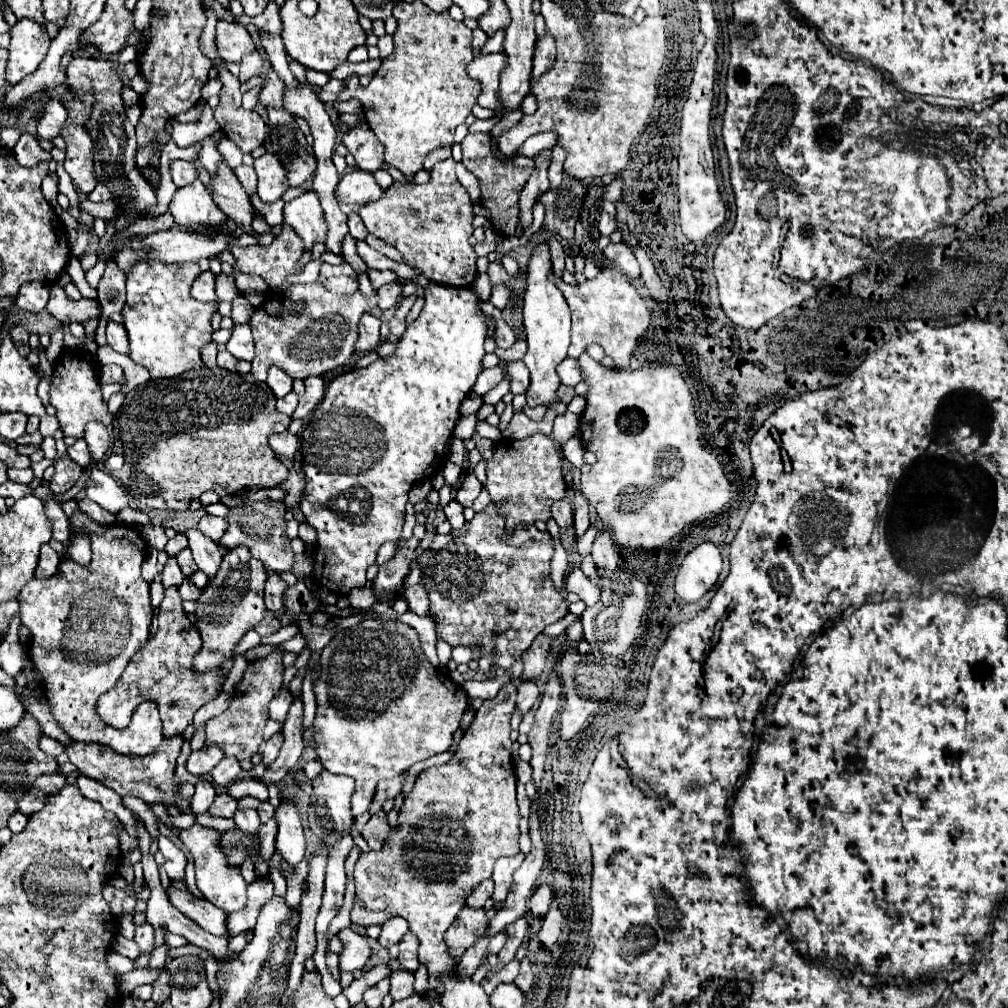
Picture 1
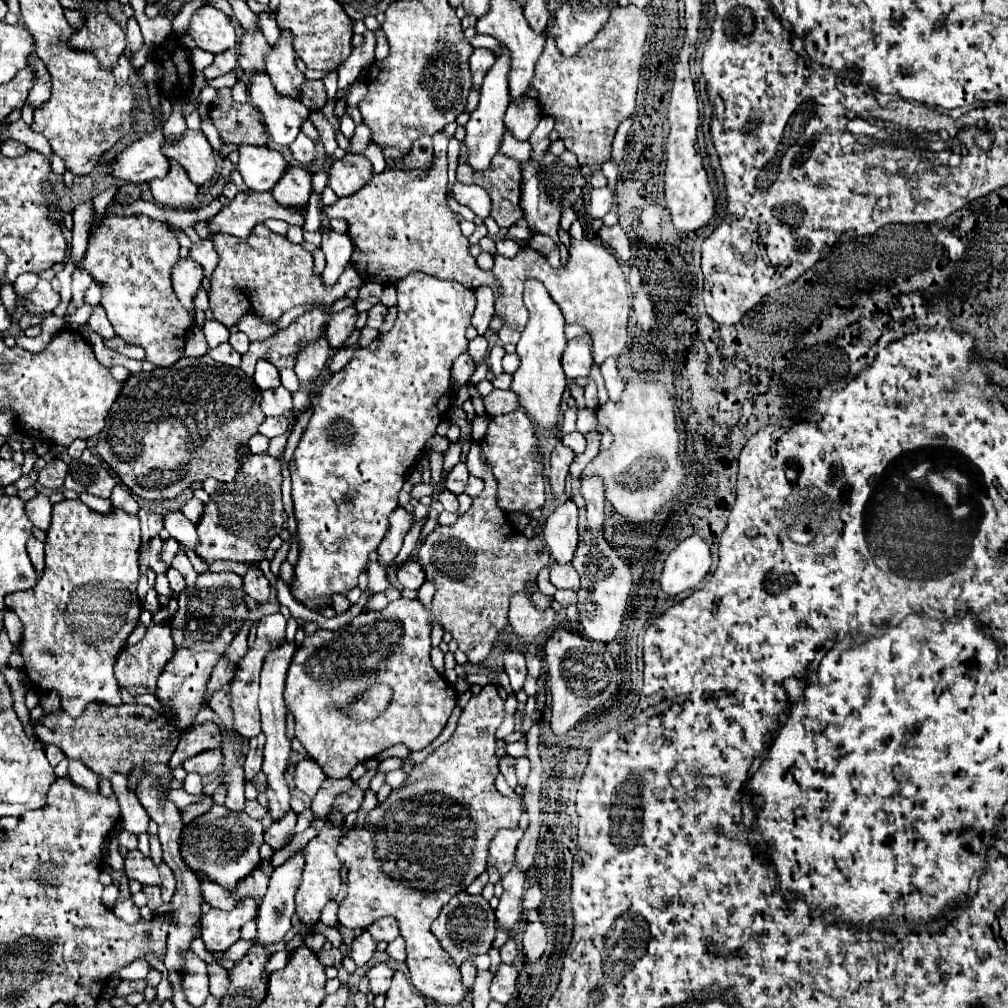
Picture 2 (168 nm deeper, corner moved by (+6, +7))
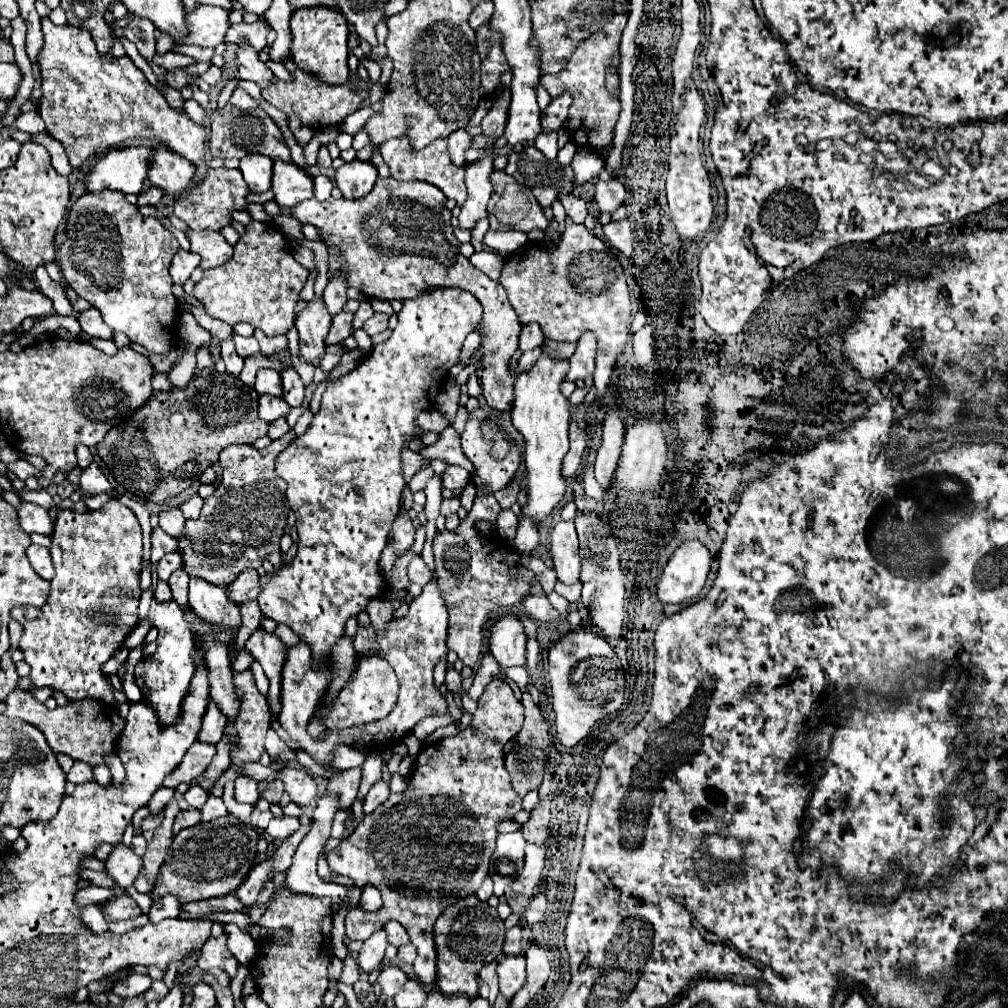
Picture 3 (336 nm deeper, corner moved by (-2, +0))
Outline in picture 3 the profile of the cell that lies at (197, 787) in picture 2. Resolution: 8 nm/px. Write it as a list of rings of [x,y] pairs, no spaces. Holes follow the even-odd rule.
[[[192,784],[186,792],[184,792],[184,800],[188,802],[190,808],[202,808],[204,806],[204,800],[208,798],[208,792],[204,792],[200,786]]]

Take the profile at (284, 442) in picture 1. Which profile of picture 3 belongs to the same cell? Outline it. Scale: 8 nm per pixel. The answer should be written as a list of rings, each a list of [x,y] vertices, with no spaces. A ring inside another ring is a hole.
[[[286,418],[274,420],[274,422],[270,424],[270,428],[268,428],[268,436],[270,436],[272,440],[276,440],[276,438],[284,436],[286,432],[288,432],[288,422],[286,422]]]

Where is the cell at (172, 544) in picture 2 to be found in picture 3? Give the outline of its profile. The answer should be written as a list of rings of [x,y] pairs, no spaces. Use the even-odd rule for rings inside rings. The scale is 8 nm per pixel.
[[[170,552],[170,554],[166,554],[164,558],[158,560],[158,564],[156,564],[156,574],[158,574],[160,580],[168,580],[168,576],[170,576],[174,570],[178,570],[178,568],[182,568],[182,554]]]

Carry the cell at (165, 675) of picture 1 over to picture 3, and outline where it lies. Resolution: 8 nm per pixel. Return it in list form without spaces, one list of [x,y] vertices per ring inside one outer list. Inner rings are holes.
[[[158,580],[158,582],[152,586],[152,592],[154,592],[156,600],[162,600],[162,602],[166,602],[166,600],[172,600],[172,594],[170,594],[170,586],[168,586],[168,582],[162,582],[162,580]]]

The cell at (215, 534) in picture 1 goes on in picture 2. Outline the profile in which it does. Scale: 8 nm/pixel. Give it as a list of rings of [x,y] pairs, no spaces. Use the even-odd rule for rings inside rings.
[[[192,497],[192,499],[182,507],[182,513],[184,513],[192,523],[198,523],[200,517],[204,515],[204,503],[198,501],[196,497]]]

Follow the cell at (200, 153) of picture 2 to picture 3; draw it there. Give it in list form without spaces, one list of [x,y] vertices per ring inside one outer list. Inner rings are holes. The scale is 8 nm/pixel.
[[[42,18],[42,34],[44,34],[44,48],[40,48],[42,98],[36,110],[46,124],[46,132],[64,146],[72,168],[80,168],[84,160],[90,160],[90,156],[94,158],[104,156],[106,150],[120,146],[122,140],[126,142],[130,138],[146,138],[154,140],[156,144],[164,144],[170,150],[186,156],[192,164],[198,164],[206,156],[208,152],[206,130],[200,124],[192,122],[184,110],[172,108],[166,102],[166,98],[152,84],[148,84],[146,76],[132,64],[128,56],[114,58],[110,54],[100,54],[88,30],[78,30],[68,24],[54,26],[48,18]]]

